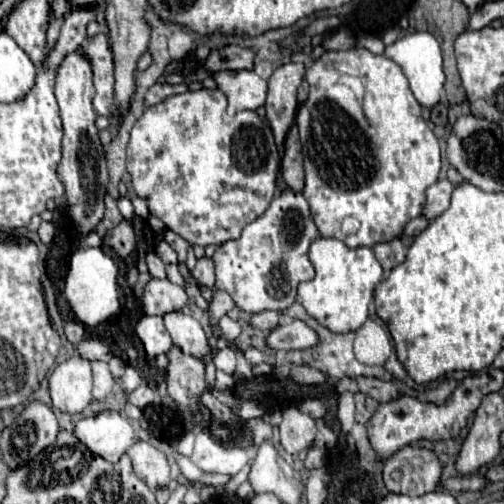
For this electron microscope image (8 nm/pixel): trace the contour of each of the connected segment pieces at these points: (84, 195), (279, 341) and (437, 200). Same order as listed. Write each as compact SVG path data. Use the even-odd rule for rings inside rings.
M81 50L67 54L63 62L57 66L57 74L55 74L55 98L59 104L59 116L63 120L63 130L65 130L63 158L57 172L61 182L65 184L69 214L73 222L79 226L83 236L95 230L95 226L103 218L103 212L105 212L103 198L107 192L107 178L109 178L103 146L99 140L99 130L95 126L97 114L91 106L91 100L95 96L91 78L93 78L91 62Z
M293 320L289 324L277 326L269 336L267 344L273 350L295 350L295 348L313 348L319 344L319 336L303 320Z
M445 178L445 180L437 180L433 186L429 186L425 190L425 204L423 204L423 216L427 220L437 218L443 210L447 210L449 206L449 198L451 198L451 190L453 184Z

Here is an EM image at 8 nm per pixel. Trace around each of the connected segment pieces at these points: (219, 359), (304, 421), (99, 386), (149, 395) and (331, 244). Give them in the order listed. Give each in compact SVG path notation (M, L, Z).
M221 348L215 352L213 356L213 364L217 366L217 370L225 372L225 374L233 374L235 372L235 364L237 364L237 358L235 358L235 352L231 348Z
M293 406L285 408L283 420L279 422L279 434L281 434L283 450L289 454L297 454L313 444L315 434L317 434L315 420Z
M95 360L95 362L91 362L91 366L93 366L93 398L103 400L111 392L115 380L113 380L113 376L109 372L107 362Z
M141 384L133 392L129 392L127 402L133 404L133 406L137 406L137 408L145 408L147 404L153 402L153 398L155 398L155 392L147 384Z
M319 236L309 250L309 258L315 266L315 278L299 284L297 300L301 298L307 314L317 318L319 324L333 332L357 330L369 316L369 304L373 300L373 290L383 278L383 268L375 254L367 246L349 248L337 238Z

